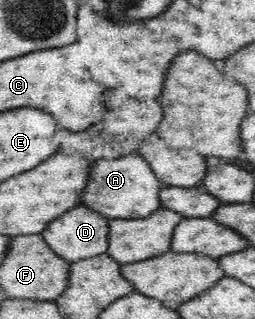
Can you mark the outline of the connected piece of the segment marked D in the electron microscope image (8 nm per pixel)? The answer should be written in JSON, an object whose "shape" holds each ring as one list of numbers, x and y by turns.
{"shape":[[77,205,61,216,54,218,40,233,46,245,55,254,72,263,107,252,110,237,109,221,110,219,106,216,86,206]]}

